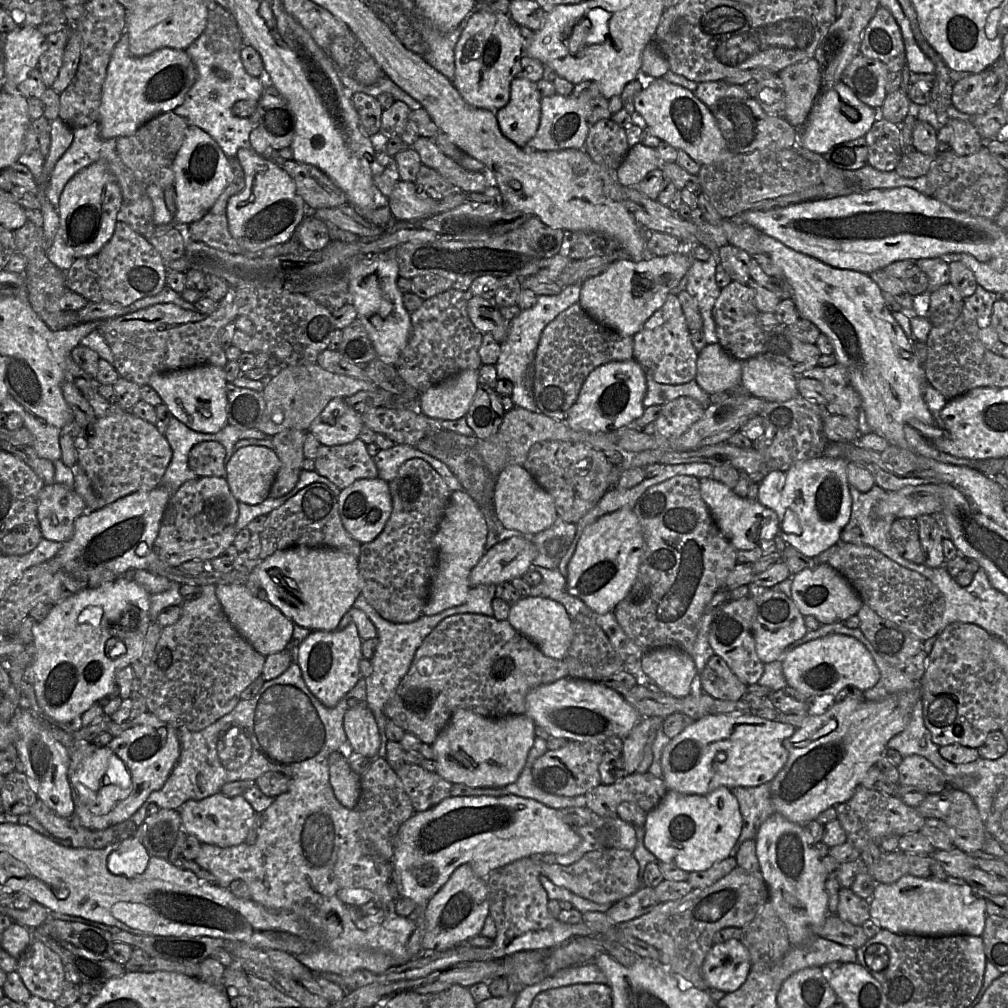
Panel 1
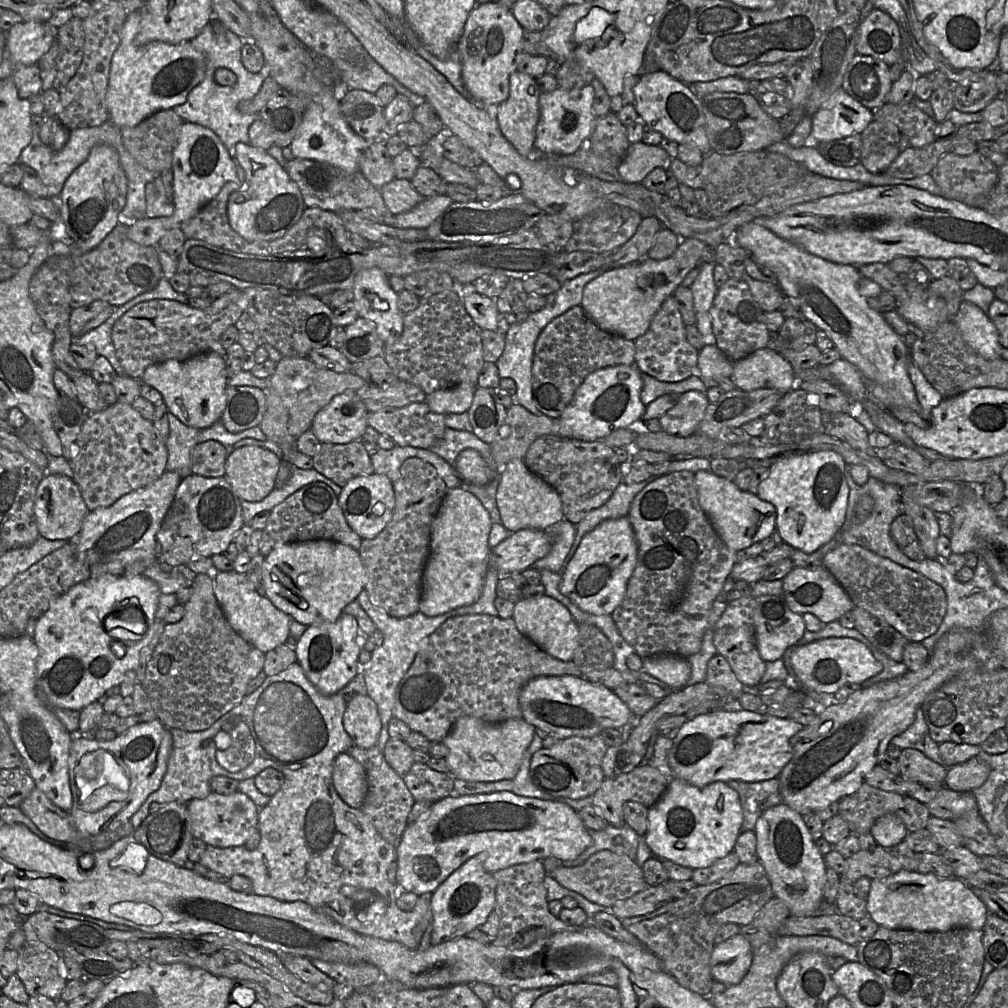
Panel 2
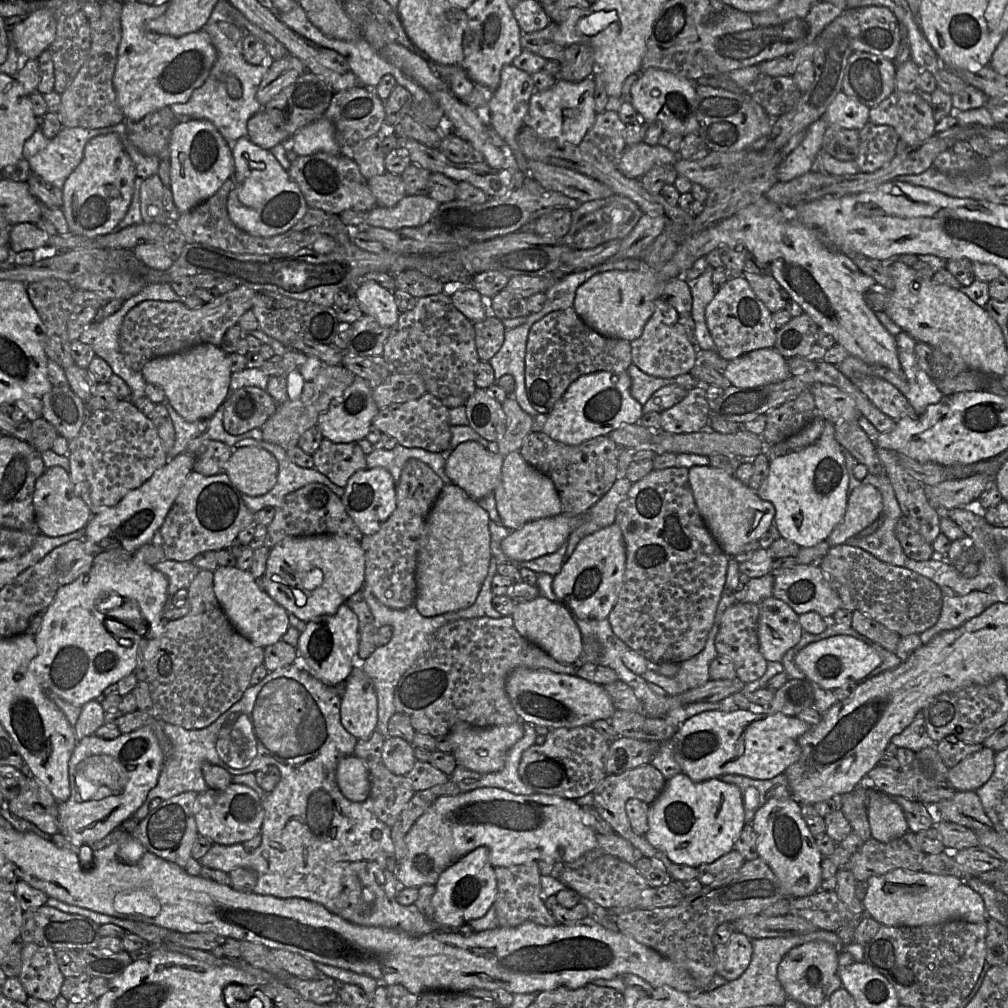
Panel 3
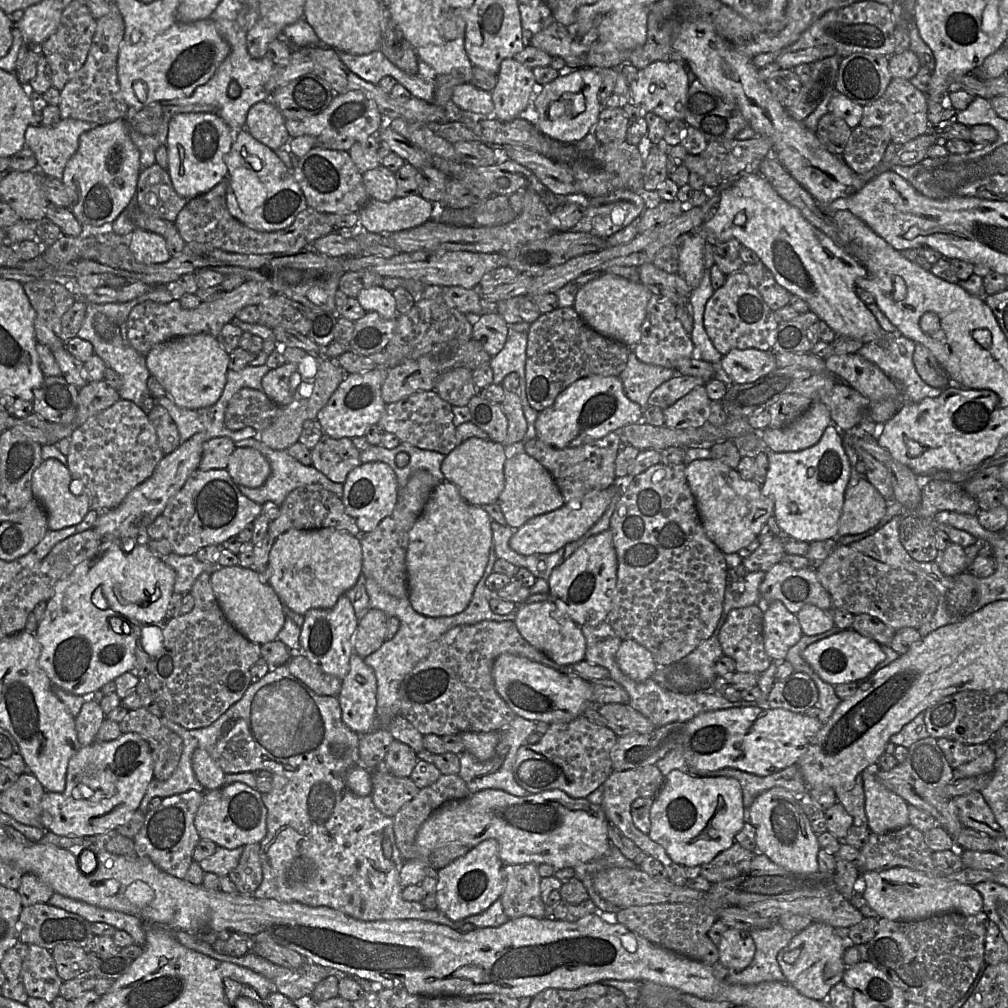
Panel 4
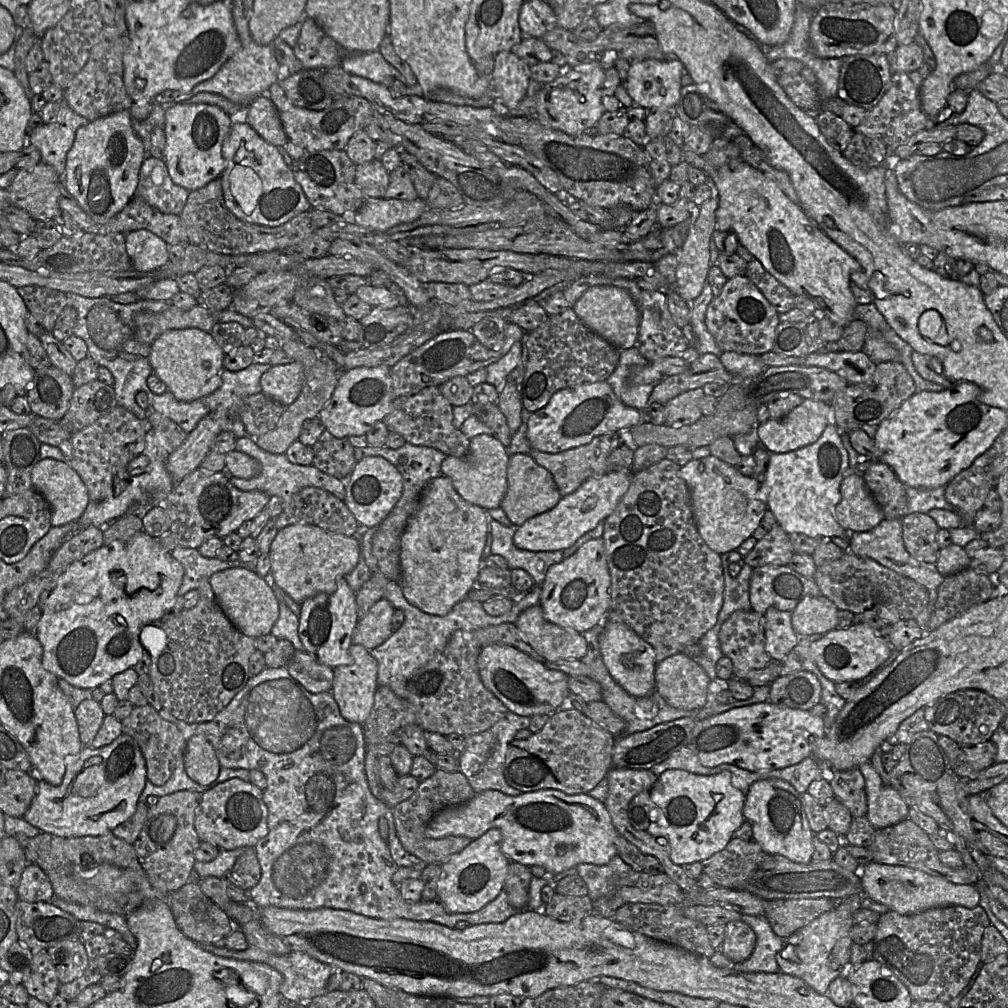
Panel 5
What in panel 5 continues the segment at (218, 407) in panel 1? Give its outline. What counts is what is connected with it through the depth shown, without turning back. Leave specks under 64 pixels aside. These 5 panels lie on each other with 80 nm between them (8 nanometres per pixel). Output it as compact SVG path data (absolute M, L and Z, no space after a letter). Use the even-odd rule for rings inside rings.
M198 328L167 330L151 346L149 360L153 373L165 383L167 390L177 400L197 400L213 393L221 386L225 353L209 332Z

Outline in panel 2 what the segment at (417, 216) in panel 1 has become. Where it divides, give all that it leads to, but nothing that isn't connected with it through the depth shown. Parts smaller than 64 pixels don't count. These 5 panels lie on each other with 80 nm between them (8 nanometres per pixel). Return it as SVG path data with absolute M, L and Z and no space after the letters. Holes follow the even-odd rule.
M399 178L382 186L380 193L392 215L407 212L424 199L411 185L410 180Z

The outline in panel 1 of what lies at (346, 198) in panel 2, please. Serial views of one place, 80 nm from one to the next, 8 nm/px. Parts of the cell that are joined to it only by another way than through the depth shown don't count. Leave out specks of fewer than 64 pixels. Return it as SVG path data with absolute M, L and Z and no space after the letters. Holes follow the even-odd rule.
M291 159L282 168L295 182L308 211L349 204L345 193L316 166Z

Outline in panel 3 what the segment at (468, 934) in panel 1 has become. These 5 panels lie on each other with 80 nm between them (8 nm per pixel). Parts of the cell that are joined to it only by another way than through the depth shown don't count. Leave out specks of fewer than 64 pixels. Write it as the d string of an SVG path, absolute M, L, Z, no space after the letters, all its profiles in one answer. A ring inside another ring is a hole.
M481 846L455 861L440 876L432 897L434 921L442 928L457 928L483 917L495 903L498 893L495 868L489 860L489 849Z

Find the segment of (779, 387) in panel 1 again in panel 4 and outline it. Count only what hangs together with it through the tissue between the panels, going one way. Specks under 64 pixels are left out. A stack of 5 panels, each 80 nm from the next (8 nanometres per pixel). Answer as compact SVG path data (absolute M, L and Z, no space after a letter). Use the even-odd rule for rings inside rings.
M733 349L720 361L722 380L734 384L751 383L777 368L775 354L759 349Z

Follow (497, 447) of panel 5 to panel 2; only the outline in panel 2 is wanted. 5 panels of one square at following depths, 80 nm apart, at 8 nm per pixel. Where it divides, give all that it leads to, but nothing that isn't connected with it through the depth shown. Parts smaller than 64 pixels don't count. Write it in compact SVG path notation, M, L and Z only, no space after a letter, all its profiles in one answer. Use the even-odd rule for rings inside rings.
M467 448L460 452L454 464L454 470L462 482L485 485L496 477L482 455L475 449Z

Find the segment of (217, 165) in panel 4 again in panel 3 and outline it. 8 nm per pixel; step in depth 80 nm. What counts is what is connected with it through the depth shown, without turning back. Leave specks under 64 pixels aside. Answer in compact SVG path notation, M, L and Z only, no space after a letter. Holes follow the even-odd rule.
M208 120L177 122L171 132L168 150L170 188L180 214L213 196L228 178L233 178L235 168L231 146Z

